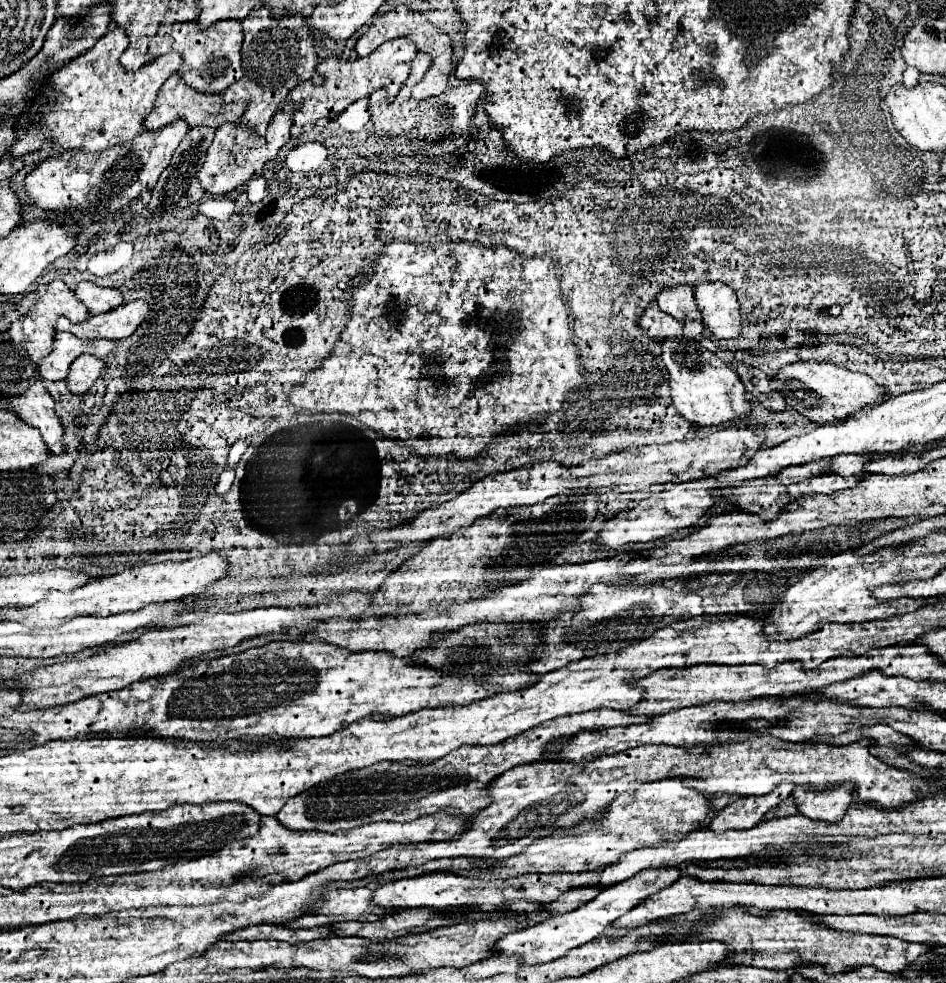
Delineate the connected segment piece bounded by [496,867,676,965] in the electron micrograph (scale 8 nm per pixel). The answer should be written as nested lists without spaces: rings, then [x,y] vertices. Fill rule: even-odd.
[[[662,867],[662,869],[644,869],[640,873],[636,873],[634,877],[614,883],[610,887],[606,887],[596,899],[592,899],[590,903],[560,915],[560,917],[550,917],[544,923],[526,927],[522,931],[516,933],[508,933],[506,937],[502,937],[496,943],[498,953],[502,955],[518,955],[526,965],[536,965],[536,963],[548,963],[554,961],[558,957],[564,957],[570,949],[580,947],[596,937],[600,937],[600,933],[612,925],[620,915],[624,915],[626,911],[630,911],[632,907],[638,905],[638,901],[644,901],[646,897],[650,897],[652,893],[658,893],[658,889],[662,889],[664,885],[668,885],[668,877],[670,873],[676,873],[676,867]]]

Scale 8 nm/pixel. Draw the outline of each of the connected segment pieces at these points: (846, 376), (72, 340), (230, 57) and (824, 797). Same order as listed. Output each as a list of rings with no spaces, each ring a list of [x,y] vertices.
[[[796,361],[786,367],[782,367],[776,375],[770,377],[770,387],[786,399],[788,407],[796,409],[804,417],[808,417],[814,423],[830,423],[836,417],[846,419],[858,409],[874,403],[882,403],[886,399],[884,389],[874,383],[868,375],[854,373],[842,367],[836,367],[826,361]]]
[[[56,333],[52,351],[42,359],[42,377],[50,381],[62,381],[68,375],[70,363],[82,355],[94,355],[98,359],[106,357],[114,349],[116,341],[110,339],[78,339],[72,333]]]
[[[218,21],[218,25],[210,29],[198,29],[196,23],[174,23],[162,25],[158,33],[150,39],[150,55],[158,57],[168,51],[178,51],[184,59],[180,67],[180,75],[188,87],[198,89],[202,93],[222,93],[232,83],[242,77],[242,61],[240,61],[240,47],[242,47],[242,25],[240,21]]]
[[[796,785],[792,797],[802,815],[822,821],[840,821],[854,801],[850,785],[834,785],[834,789],[802,789],[802,785]]]

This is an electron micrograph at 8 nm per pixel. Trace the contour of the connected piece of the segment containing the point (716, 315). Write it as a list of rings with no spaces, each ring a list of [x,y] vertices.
[[[700,283],[694,287],[694,301],[702,311],[704,325],[720,339],[732,339],[740,333],[740,307],[736,293],[724,283]]]

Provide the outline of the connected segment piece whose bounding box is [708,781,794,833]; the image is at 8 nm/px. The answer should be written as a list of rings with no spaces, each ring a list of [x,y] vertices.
[[[782,781],[766,795],[740,797],[734,803],[720,809],[708,825],[708,829],[714,829],[714,833],[724,833],[728,829],[752,829],[772,807],[790,797],[792,789],[794,785],[790,785],[790,781]]]

